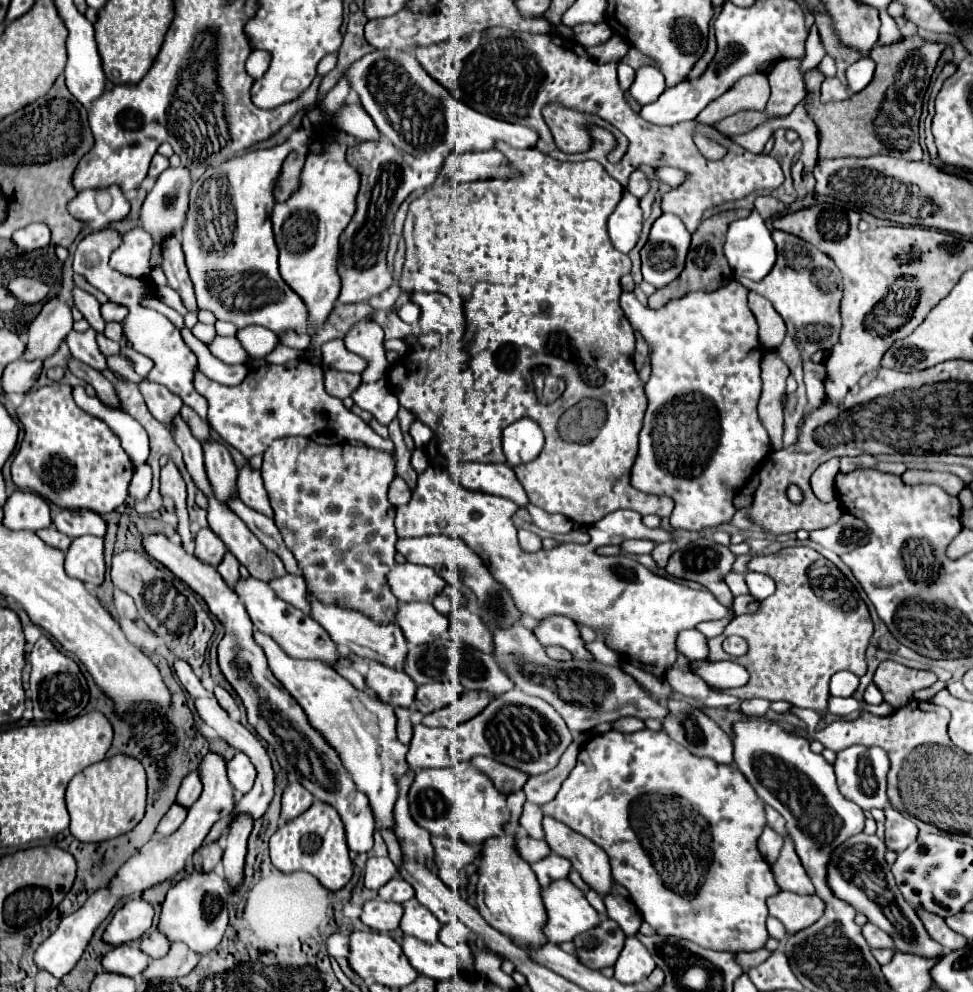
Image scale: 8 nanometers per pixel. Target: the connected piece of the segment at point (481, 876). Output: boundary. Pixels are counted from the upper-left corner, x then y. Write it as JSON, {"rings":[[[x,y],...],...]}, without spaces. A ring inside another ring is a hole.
{"rings":[[[518,791],[518,793],[508,795],[506,801],[508,801],[510,817],[508,817],[508,823],[504,823],[504,835],[494,839],[496,845],[490,845],[490,839],[488,839],[478,857],[476,907],[488,925],[508,935],[512,943],[516,943],[518,947],[530,949],[530,947],[540,947],[542,943],[546,943],[546,937],[542,933],[546,911],[544,911],[544,903],[540,897],[538,879],[534,871],[530,869],[530,865],[516,851],[516,837],[522,831],[518,819],[520,819],[526,795],[524,791]]]}

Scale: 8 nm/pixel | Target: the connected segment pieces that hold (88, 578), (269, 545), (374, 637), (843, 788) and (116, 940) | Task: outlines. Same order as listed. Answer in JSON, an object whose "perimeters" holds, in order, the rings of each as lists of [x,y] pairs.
{"perimeters":[[[[92,535],[76,537],[66,553],[66,573],[88,587],[100,587],[106,573],[104,539]]],[[[234,495],[234,497],[228,499],[228,507],[248,525],[248,529],[260,539],[260,543],[262,543],[268,551],[276,553],[276,555],[282,559],[282,563],[284,563],[284,567],[286,567],[288,573],[300,575],[300,567],[298,567],[298,563],[296,563],[292,551],[288,551],[288,547],[284,545],[284,539],[282,539],[278,527],[274,525],[274,519],[272,519],[272,517],[266,517],[266,515],[260,515],[258,511],[248,509],[248,507],[240,501],[238,495]]],[[[306,591],[306,601],[310,605],[310,617],[314,617],[314,621],[318,621],[328,631],[328,635],[332,637],[332,641],[336,645],[350,649],[358,657],[374,659],[374,661],[384,663],[388,667],[402,669],[402,663],[404,663],[406,653],[408,653],[408,643],[406,643],[404,633],[400,631],[400,627],[396,623],[386,623],[386,625],[376,623],[376,621],[372,621],[372,617],[362,615],[362,611],[348,609],[348,607],[338,605],[338,603],[322,603],[310,591]]],[[[852,745],[846,747],[836,755],[834,761],[834,771],[836,771],[836,781],[840,793],[860,805],[864,811],[868,809],[884,809],[888,803],[886,797],[886,775],[888,775],[888,755],[880,747],[864,747],[864,745]]],[[[130,899],[120,907],[112,921],[106,927],[104,941],[110,945],[122,945],[130,943],[134,939],[140,939],[144,931],[152,925],[154,919],[154,907],[144,899]]]]}

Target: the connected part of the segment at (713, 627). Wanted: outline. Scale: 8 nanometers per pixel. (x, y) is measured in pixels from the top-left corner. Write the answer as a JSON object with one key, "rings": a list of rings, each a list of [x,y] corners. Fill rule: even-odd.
{"rings":[[[732,618],[702,622],[696,626],[696,629],[702,632],[707,639],[711,639],[714,638],[714,636],[722,634],[725,626],[731,621],[731,619]]]}

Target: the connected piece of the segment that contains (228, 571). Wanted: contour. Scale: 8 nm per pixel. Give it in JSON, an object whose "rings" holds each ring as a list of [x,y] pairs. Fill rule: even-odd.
{"rings":[[[228,553],[228,555],[226,555],[226,559],[224,559],[216,569],[218,569],[218,573],[222,575],[222,579],[224,579],[230,587],[234,587],[234,585],[238,583],[238,579],[240,579],[238,567],[240,567],[240,563],[234,559],[234,555],[232,555],[232,553]]]}

